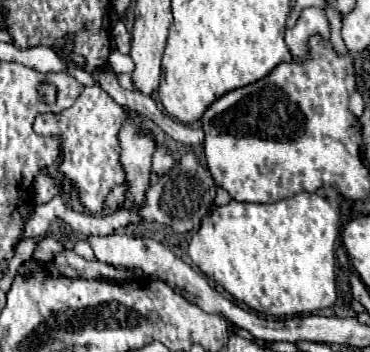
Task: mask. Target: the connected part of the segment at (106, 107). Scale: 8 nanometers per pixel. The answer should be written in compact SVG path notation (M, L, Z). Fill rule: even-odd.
M99 86L85 88L75 100L75 104L63 114L39 114L35 118L37 134L63 136L63 162L59 170L63 172L69 184L75 184L79 188L79 198L89 212L101 212L107 192L123 182L123 172L117 164L117 132L125 118L127 112Z

